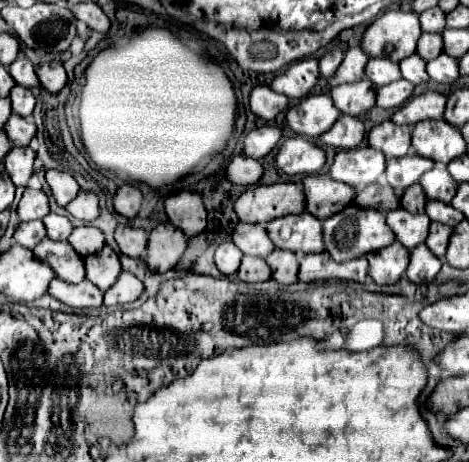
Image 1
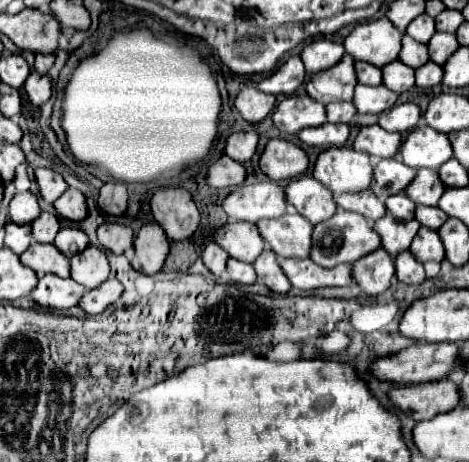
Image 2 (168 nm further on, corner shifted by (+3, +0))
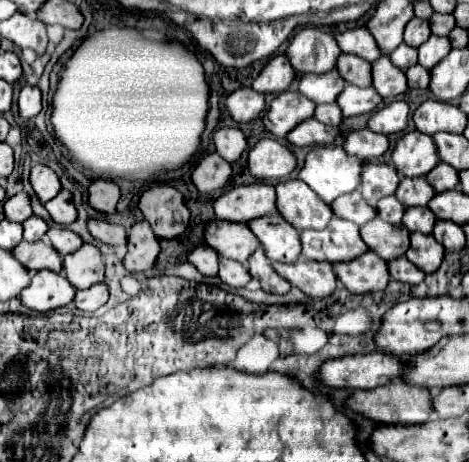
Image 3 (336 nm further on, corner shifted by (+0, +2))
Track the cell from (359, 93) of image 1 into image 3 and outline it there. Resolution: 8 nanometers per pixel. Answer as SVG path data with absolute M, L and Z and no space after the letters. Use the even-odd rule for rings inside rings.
M319 104L315 108L315 120L319 120L321 124L327 124L327 126L339 126L341 124L341 110L337 104Z

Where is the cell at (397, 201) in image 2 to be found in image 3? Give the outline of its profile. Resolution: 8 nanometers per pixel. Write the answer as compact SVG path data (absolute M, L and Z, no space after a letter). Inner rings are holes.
M393 196L381 198L377 202L377 216L389 224L401 224L403 214L405 214L405 206L401 206L401 202L397 202L397 198Z

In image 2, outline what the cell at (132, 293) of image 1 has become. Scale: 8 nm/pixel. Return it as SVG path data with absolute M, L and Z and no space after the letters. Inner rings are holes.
M110 276L104 284L100 284L98 288L86 292L86 296L80 300L80 308L88 314L100 314L106 310L106 306L114 304L124 292L124 286L118 278Z

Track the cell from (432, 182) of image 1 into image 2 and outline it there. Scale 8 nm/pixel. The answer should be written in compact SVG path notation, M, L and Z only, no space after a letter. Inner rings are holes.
M422 168L418 170L414 182L406 190L406 194L416 202L416 204L426 204L426 206L438 206L438 200L446 186L442 184L440 176L436 170Z

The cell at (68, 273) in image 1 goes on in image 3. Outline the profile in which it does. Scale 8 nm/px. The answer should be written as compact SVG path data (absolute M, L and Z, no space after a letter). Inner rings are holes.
M23 240L13 248L11 254L29 272L37 272L43 268L51 270L51 272L61 272L61 258L53 250L53 246L49 246L47 240L37 240L37 242L25 242Z

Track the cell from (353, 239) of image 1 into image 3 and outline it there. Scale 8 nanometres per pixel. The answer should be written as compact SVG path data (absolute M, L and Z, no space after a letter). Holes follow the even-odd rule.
M333 216L329 226L323 230L301 232L301 258L331 264L353 260L369 250L365 242L361 242L357 230L359 226L353 226L353 222L345 222Z

